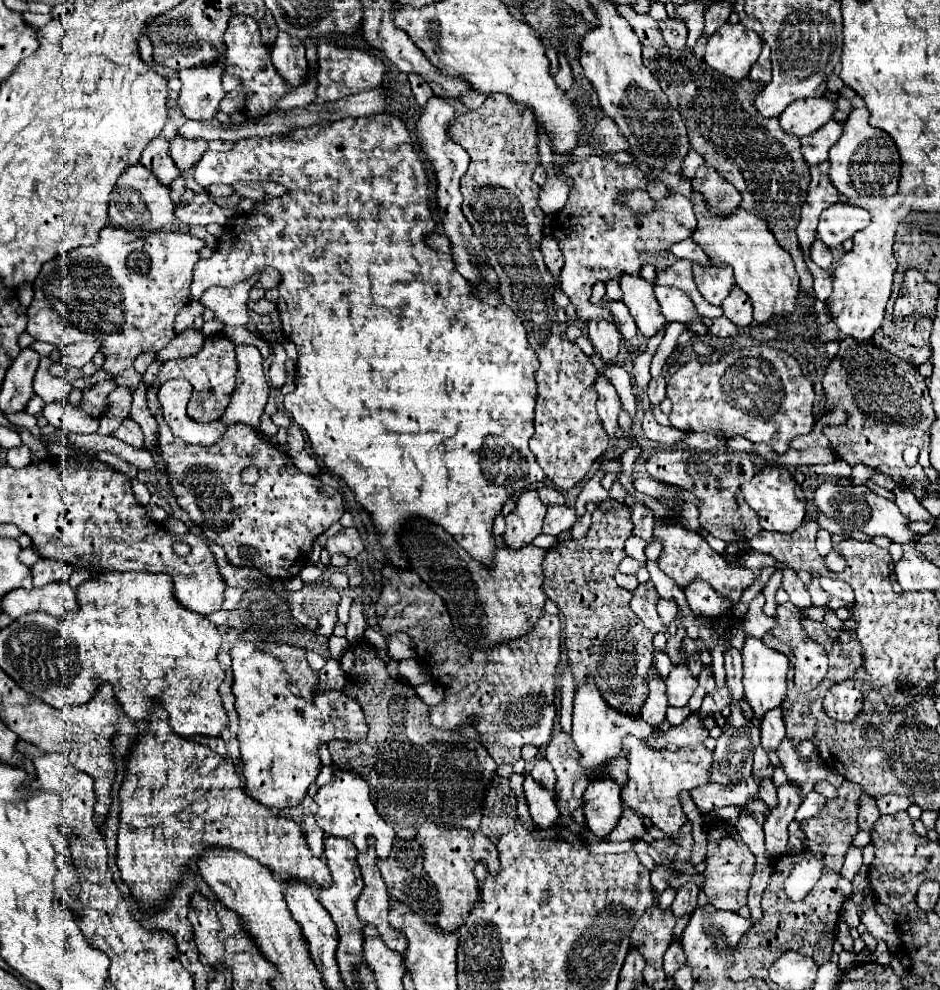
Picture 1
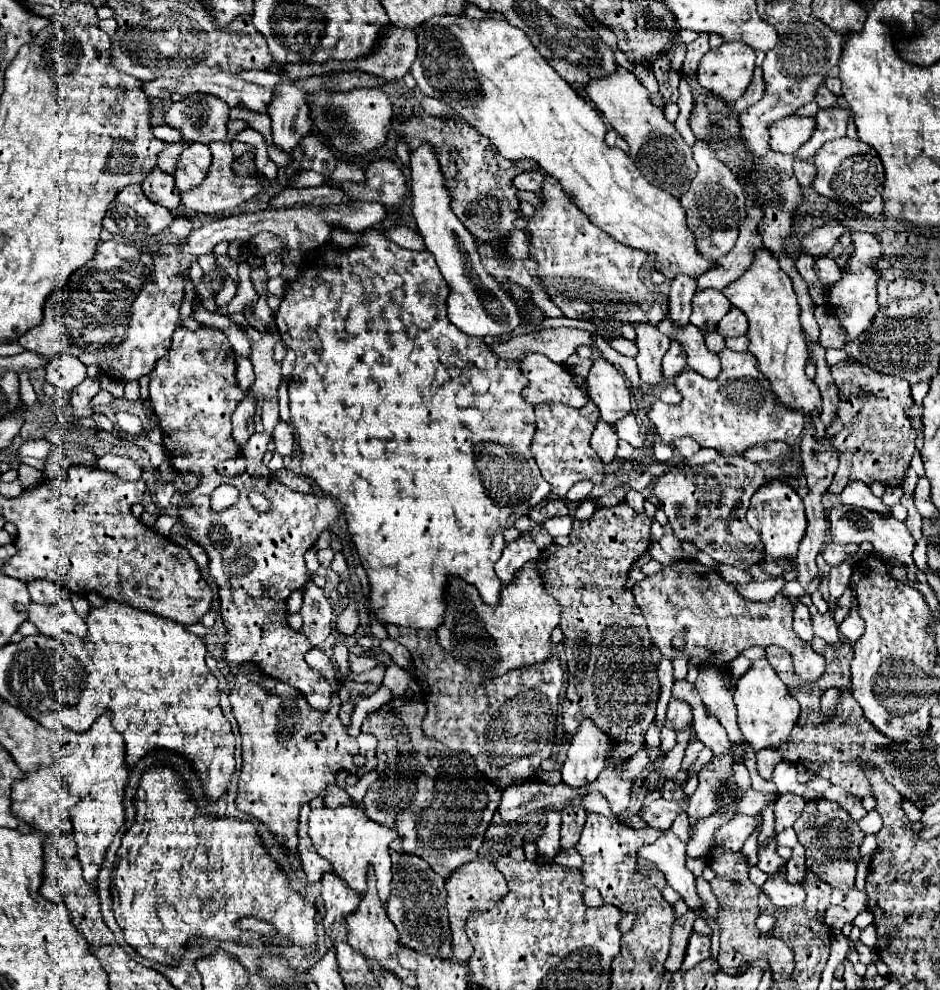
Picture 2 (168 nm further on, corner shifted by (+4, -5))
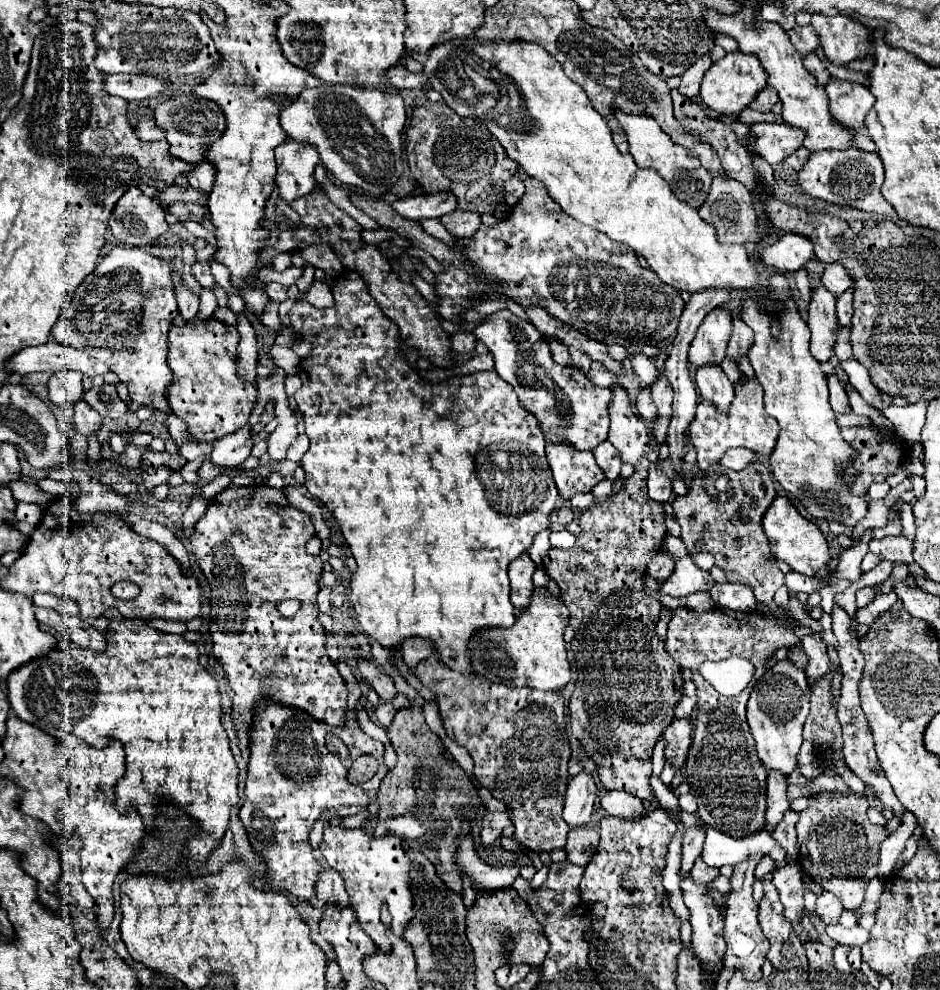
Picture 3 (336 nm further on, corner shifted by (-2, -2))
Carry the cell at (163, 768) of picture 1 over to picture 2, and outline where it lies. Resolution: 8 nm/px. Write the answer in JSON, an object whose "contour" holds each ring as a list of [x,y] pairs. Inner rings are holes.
{"contour":[[[157,765],[147,769],[141,785],[137,789],[137,823],[123,835],[121,847],[117,851],[117,863],[113,867],[113,913],[119,929],[123,931],[125,943],[131,945],[141,957],[177,967],[183,957],[185,947],[191,939],[219,939],[219,941],[235,941],[243,945],[261,943],[261,945],[297,945],[305,951],[305,955],[315,953],[315,917],[317,909],[311,903],[305,903],[301,895],[289,889],[289,883],[279,869],[279,865],[269,857],[263,849],[263,843],[257,835],[257,829],[249,821],[239,819],[195,819],[197,805],[191,795],[183,789],[177,773],[171,767]],[[245,917],[255,917],[273,925],[275,935],[257,935],[251,931],[243,931],[239,921]]]}

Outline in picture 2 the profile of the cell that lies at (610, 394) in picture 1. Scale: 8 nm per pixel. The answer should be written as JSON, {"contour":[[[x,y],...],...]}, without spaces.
{"contour":[[[599,421],[593,431],[593,437],[591,437],[591,447],[603,463],[611,463],[615,459],[617,441],[619,441],[617,431],[609,429],[609,425],[605,425],[605,421]]]}

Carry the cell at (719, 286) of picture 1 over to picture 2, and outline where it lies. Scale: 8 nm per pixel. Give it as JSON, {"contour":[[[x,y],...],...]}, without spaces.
{"contour":[[[713,289],[705,293],[695,293],[691,323],[699,327],[701,333],[705,335],[707,331],[717,329],[717,323],[723,319],[725,313],[729,313],[729,309],[731,309],[729,299],[723,293],[713,293]]]}

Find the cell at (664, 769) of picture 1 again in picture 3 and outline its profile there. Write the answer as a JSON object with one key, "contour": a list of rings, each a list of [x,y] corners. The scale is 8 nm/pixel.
{"contour":[[[691,874],[681,876],[681,890],[685,906],[691,912],[689,922],[693,926],[693,952],[705,968],[719,972],[723,966],[721,958],[725,954],[721,910],[709,896],[707,886],[697,884]]]}

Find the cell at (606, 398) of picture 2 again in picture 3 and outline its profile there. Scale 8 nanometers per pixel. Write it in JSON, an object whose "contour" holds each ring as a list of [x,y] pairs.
{"contour":[[[611,386],[611,406],[609,406],[609,440],[619,450],[621,460],[629,464],[637,464],[645,454],[645,446],[649,444],[647,424],[637,418],[631,410],[631,400],[623,386]]]}

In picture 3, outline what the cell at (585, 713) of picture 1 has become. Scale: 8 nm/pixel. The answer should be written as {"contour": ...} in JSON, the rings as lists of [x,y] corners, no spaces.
{"contour":[[[587,770],[573,776],[567,784],[563,820],[573,828],[587,824],[591,820],[595,798],[597,798],[597,786],[593,776]]]}

